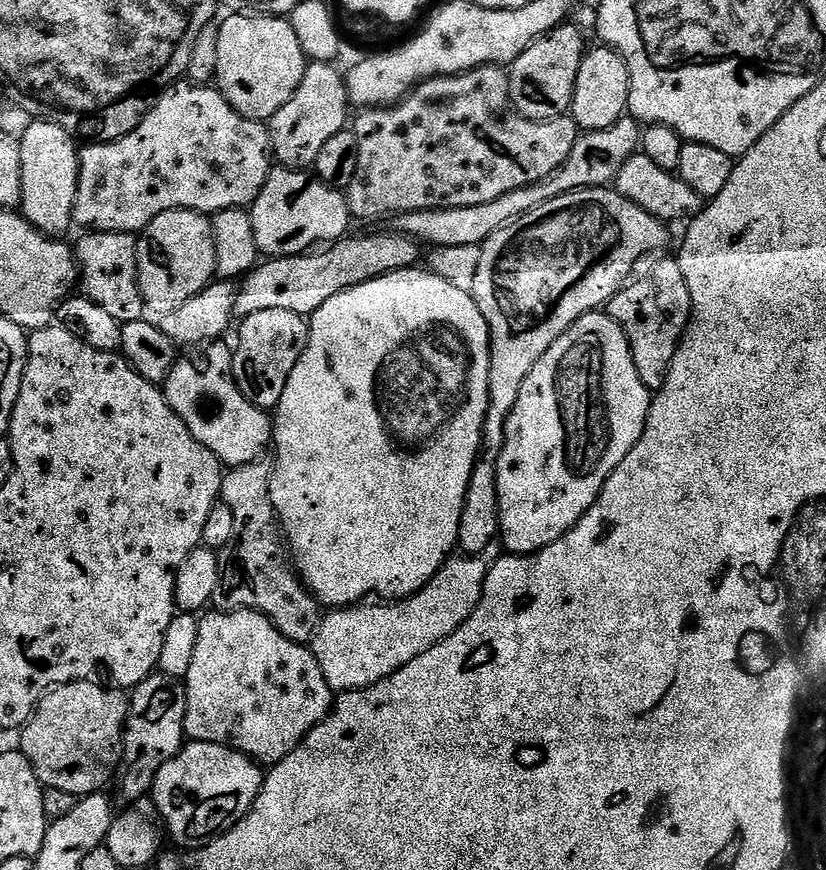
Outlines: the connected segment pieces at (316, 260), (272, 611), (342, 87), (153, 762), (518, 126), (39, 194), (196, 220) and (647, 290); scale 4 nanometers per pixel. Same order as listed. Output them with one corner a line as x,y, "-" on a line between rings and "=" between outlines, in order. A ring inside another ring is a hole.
389,230
389,232
376,232
373,236
351,236
341,238
323,250
312,250
298,256
274,256
257,263
256,267
243,277
239,285
236,293
236,316
243,318
250,314
258,314
258,310
290,310
294,314
308,318
323,304
330,302
334,294
342,294
342,290
362,286
362,282
382,278
403,268
414,268
421,263
421,245
402,232
=
261,458
243,464
237,468
228,468
224,474
224,481
220,487
220,500
230,506
230,514
234,514
234,540
230,545
232,552
232,569
221,571
220,581
212,595
211,607
221,612
237,612
249,608
261,612
279,632
286,638
296,640
299,644
307,645
316,633
316,628
322,619
322,605
315,596
309,592
300,573
294,567
293,557
286,543
286,537
276,519
274,502
270,498
270,482
272,481
271,463
=
332,62
309,63
305,67
302,82
298,86
298,90
294,90
290,102
286,102
286,106
282,106
282,110
278,110
272,116
270,121
270,152
277,165
286,168
307,169
309,166
315,165
318,154
322,151
322,146
326,146
328,139
334,138
334,134
345,131
347,124
344,123
348,120
348,112
350,113
348,85
345,73
339,72
335,68
336,66
=
163,674
147,676
137,688
131,689
128,721
124,724
124,747
120,757
118,775
114,780
114,804
117,809
123,810
129,804
137,804
151,793
158,770
170,758
174,758
186,743
184,723
186,722
186,690
184,684
177,677
=
484,64
460,76
436,76
432,80
424,80
416,85
399,104
393,104
386,108
366,108
359,113
360,116
354,125
354,131
358,138
358,170
354,173
354,182
346,190
348,198
348,210
353,217
360,220
384,220
395,218
413,212
414,210
438,210
439,208
457,208
458,206
482,206
482,202
494,202
494,198
502,198
502,194
510,194
510,190
518,190
522,186
530,186
542,182
566,158
570,158
570,150
574,150
576,139
582,134
577,128
576,121
571,115
555,116
553,120
529,120
527,116
520,115
510,103
508,91
508,68
499,64
=
36,118
31,121
32,125
24,132
24,137
19,137
18,143
20,145
20,203
18,205
19,211
28,219
33,226
42,234
51,236
53,238
67,237
67,232
74,228
74,221
72,215
74,214
74,202
78,196
78,182
80,181
80,148
78,147
77,137
71,136
62,126
58,126
52,120
47,118
=
189,208
166,210
166,214
158,214
158,218
154,218
154,222
150,222
143,232
139,233
136,241
136,277
140,279
140,293
149,313
163,314
170,310
178,310
178,306
190,302
194,294
198,294
207,284
213,283
215,276
214,230
211,219
205,213
=
679,259
660,260
652,268
649,276
633,279
614,299
606,305
607,315
620,323
626,334
628,345
632,347
634,366
638,366
638,378
655,394
666,382
674,354
680,348
688,322
692,319
692,299
682,278

